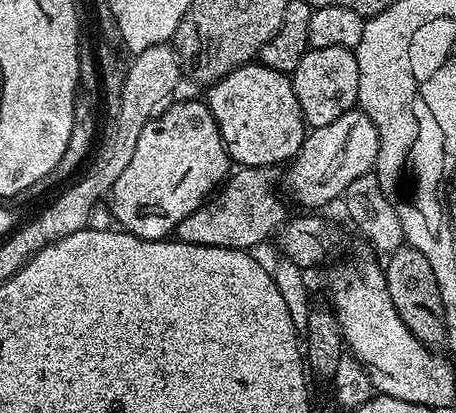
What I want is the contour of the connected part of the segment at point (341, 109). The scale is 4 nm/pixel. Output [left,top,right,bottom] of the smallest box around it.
[290,46,358,129]

